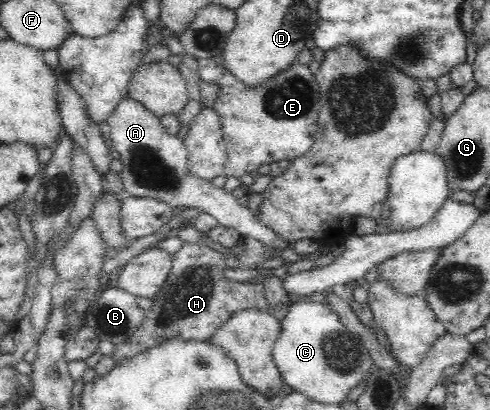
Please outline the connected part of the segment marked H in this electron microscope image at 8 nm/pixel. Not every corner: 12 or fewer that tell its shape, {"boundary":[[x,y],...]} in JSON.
{"boundary":[[182,245],[155,307],[113,362],[165,340],[208,341],[260,285],[225,281],[223,255]]}

